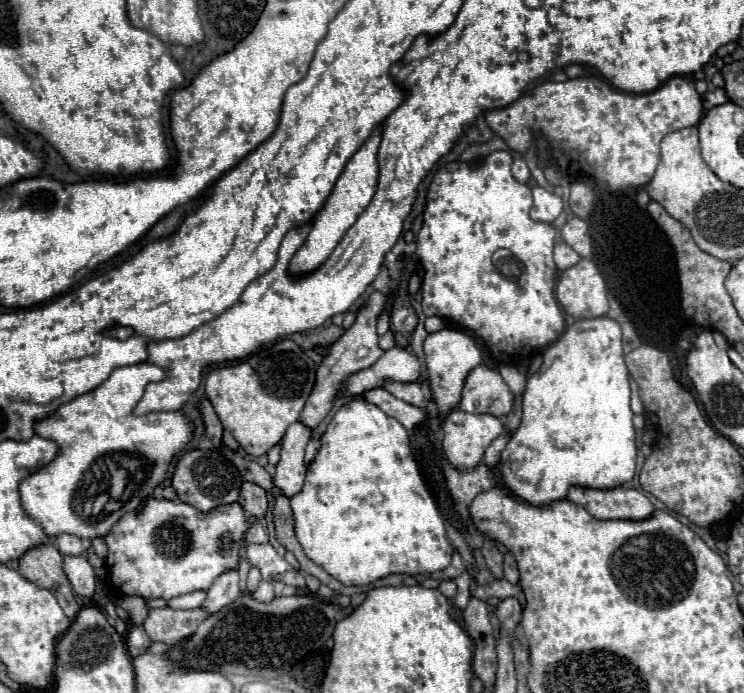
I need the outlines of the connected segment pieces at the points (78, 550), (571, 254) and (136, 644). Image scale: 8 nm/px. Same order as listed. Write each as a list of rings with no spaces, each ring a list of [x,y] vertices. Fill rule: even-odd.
[[[60,534],[56,536],[56,548],[60,550],[60,554],[82,554],[84,548],[82,548],[82,540],[78,536],[72,536],[72,534]]]
[[[564,242],[556,244],[556,248],[554,248],[554,262],[556,262],[558,270],[570,268],[570,266],[574,266],[578,260],[580,260],[580,256],[578,256],[570,246],[566,246]]]
[[[130,626],[126,634],[126,644],[128,644],[132,658],[136,658],[136,654],[142,654],[152,644],[152,640],[144,634],[142,626]]]

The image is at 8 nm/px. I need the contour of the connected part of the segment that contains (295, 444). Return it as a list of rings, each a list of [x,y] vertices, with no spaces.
[[[294,422],[284,434],[280,462],[276,464],[276,474],[272,482],[288,498],[302,492],[304,472],[306,472],[304,448],[310,438],[312,438],[312,430],[302,422]]]

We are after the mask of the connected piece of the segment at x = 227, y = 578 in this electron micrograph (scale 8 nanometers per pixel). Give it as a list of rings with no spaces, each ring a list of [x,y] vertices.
[[[228,570],[224,574],[220,574],[216,578],[216,582],[212,584],[212,588],[208,590],[208,598],[204,600],[204,608],[214,614],[218,610],[222,610],[224,606],[232,604],[236,598],[240,596],[240,578],[238,578],[238,570]]]

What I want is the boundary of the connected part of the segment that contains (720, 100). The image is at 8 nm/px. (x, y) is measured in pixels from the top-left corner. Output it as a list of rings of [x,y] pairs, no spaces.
[[[718,88],[718,90],[714,90],[714,92],[706,92],[702,100],[704,100],[704,108],[708,110],[708,108],[712,108],[712,106],[720,106],[720,104],[724,104],[724,102],[728,100],[728,96],[726,96],[724,88]]]

